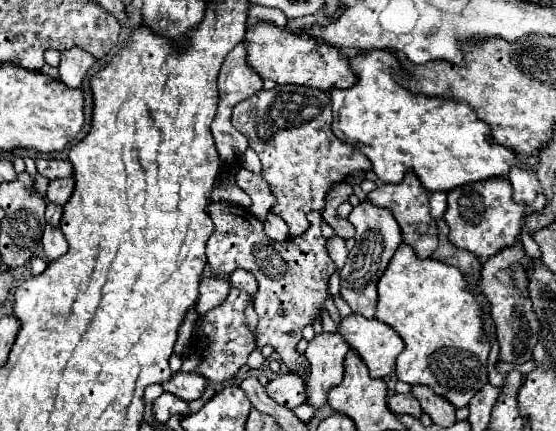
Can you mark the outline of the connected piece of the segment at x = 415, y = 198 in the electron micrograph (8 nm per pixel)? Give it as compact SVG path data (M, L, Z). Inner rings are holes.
M409 171L401 183L377 185L377 189L371 191L367 197L371 203L377 203L379 207L387 207L393 211L393 215L403 231L403 243L411 245L419 257L429 257L437 249L437 243L439 243L437 223L429 213L429 209L431 209L429 207L429 191L425 191L425 187L419 183L419 179L415 177L413 171Z

